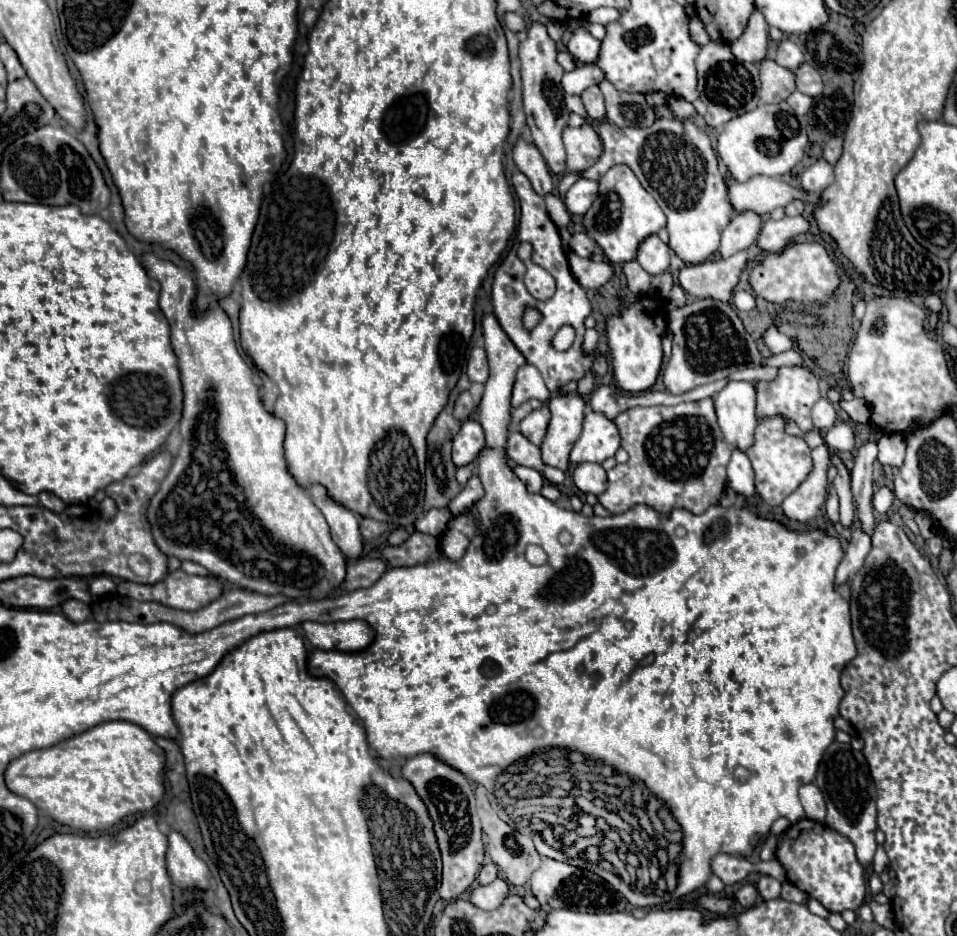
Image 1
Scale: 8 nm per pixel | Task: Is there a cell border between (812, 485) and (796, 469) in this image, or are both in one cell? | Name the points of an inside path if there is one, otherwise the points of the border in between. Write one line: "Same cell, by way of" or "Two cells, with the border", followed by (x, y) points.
Two cells, with the border (779, 508), (784, 499), (792, 491), (795, 491), (800, 486), (800, 483), (810, 474), (813, 467), (811, 449)

